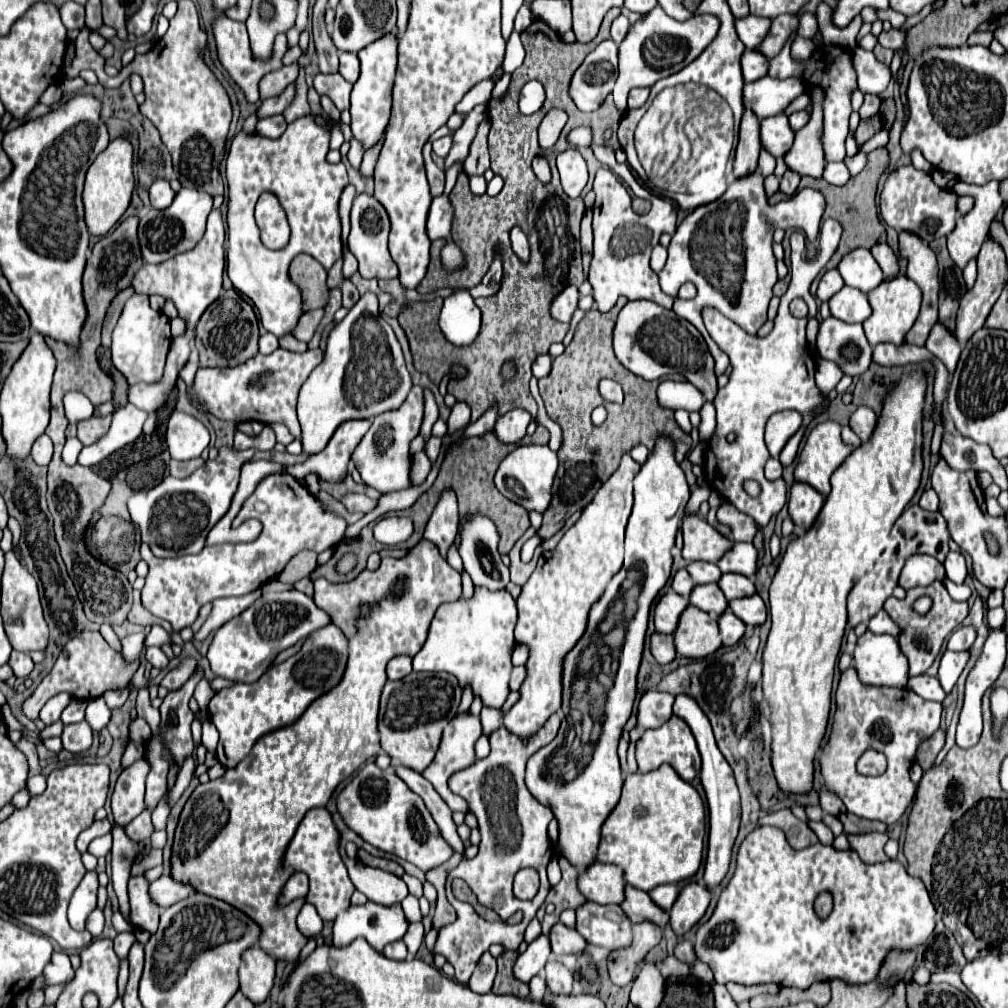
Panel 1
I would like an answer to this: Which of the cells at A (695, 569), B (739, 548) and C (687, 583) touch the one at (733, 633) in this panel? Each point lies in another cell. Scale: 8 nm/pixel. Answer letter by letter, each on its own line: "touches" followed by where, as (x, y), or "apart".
A: apart
B: apart
C: apart

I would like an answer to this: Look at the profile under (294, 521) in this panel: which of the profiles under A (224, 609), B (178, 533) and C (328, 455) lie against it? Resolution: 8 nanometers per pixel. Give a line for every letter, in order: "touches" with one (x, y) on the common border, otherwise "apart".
A: touches (235, 596)
B: touches (171, 556)
C: touches (291, 474)

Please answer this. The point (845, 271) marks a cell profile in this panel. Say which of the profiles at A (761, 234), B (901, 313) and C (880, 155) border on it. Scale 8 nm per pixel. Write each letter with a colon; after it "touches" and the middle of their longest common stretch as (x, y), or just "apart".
A: apart
B: touches (874, 287)
C: touches (854, 249)

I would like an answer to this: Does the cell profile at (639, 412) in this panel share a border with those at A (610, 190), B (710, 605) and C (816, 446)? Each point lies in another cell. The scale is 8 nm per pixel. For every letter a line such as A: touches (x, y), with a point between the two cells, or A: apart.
A: touches (601, 311)
B: apart
C: apart

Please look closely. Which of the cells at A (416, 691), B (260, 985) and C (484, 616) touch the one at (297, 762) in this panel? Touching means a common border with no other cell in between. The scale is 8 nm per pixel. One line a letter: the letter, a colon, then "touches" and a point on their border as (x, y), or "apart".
A: touches (377, 716)
B: touches (266, 951)
C: touches (432, 619)

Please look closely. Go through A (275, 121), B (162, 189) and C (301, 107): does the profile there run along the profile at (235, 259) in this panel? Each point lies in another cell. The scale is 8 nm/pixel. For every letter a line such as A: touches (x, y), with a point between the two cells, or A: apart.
A: touches (270, 137)
B: apart
C: touches (299, 117)

